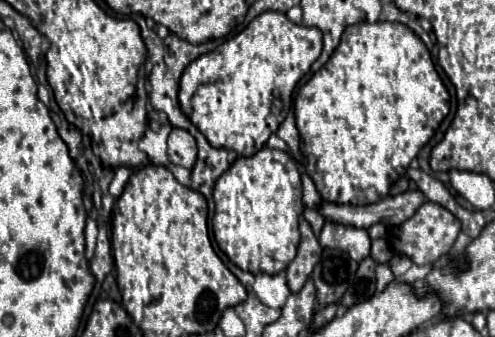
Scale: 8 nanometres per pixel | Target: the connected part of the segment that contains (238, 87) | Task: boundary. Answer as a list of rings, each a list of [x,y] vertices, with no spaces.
[[[266,11],[260,17],[256,17],[242,33],[224,41],[214,51],[200,55],[184,69],[178,93],[180,107],[188,115],[188,119],[200,129],[200,133],[204,133],[212,147],[234,149],[242,157],[252,157],[266,145],[268,137],[276,133],[276,129],[288,115],[294,87],[304,77],[304,73],[308,73],[308,69],[320,57],[320,53],[320,29],[292,23],[284,13]]]

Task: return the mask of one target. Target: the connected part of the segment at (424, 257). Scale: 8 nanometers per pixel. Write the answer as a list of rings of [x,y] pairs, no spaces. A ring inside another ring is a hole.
[[[424,201],[418,211],[406,219],[402,225],[390,229],[390,245],[396,253],[402,253],[412,259],[416,265],[432,265],[442,255],[450,253],[452,245],[456,243],[456,237],[460,233],[460,221],[442,205],[436,205],[432,201]]]

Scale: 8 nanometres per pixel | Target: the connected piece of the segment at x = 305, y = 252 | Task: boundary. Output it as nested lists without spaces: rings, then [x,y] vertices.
[[[304,219],[300,223],[300,233],[302,233],[302,239],[298,245],[298,253],[294,261],[286,267],[286,279],[288,279],[288,287],[292,293],[298,293],[304,287],[314,265],[320,261],[320,253],[322,253],[318,239],[314,237],[310,225]]]

